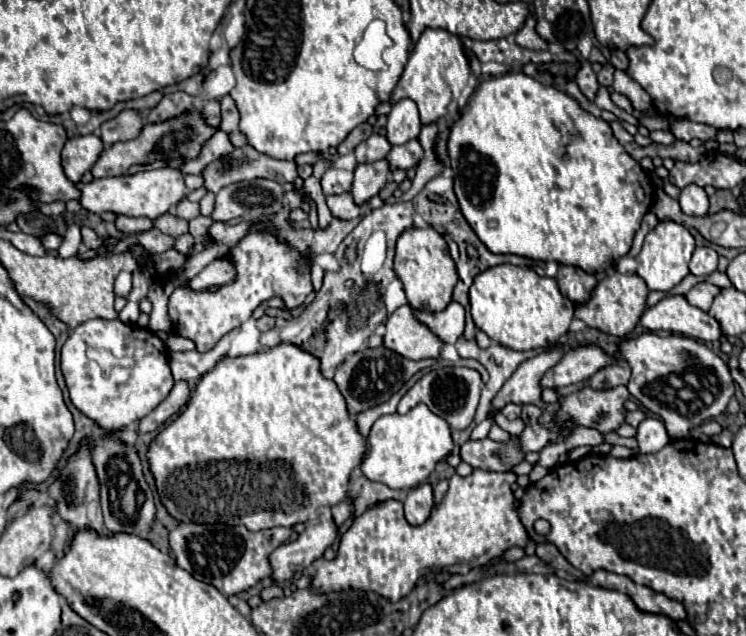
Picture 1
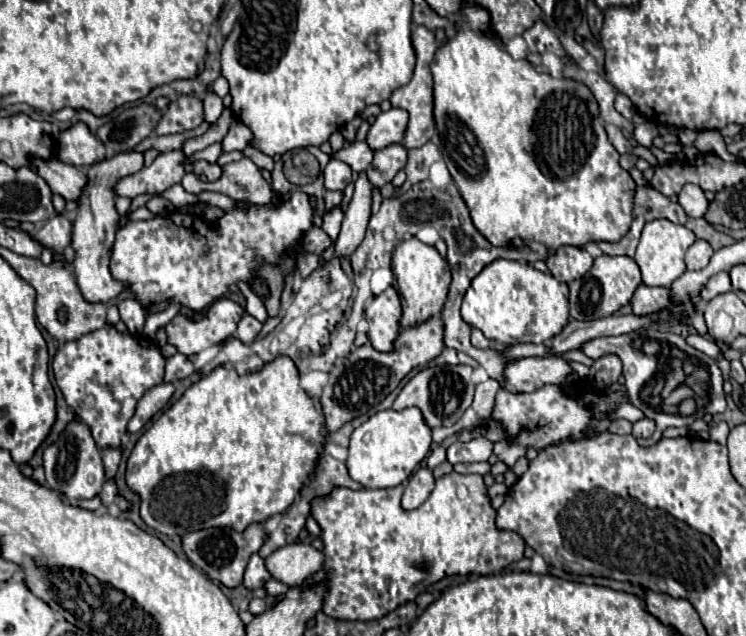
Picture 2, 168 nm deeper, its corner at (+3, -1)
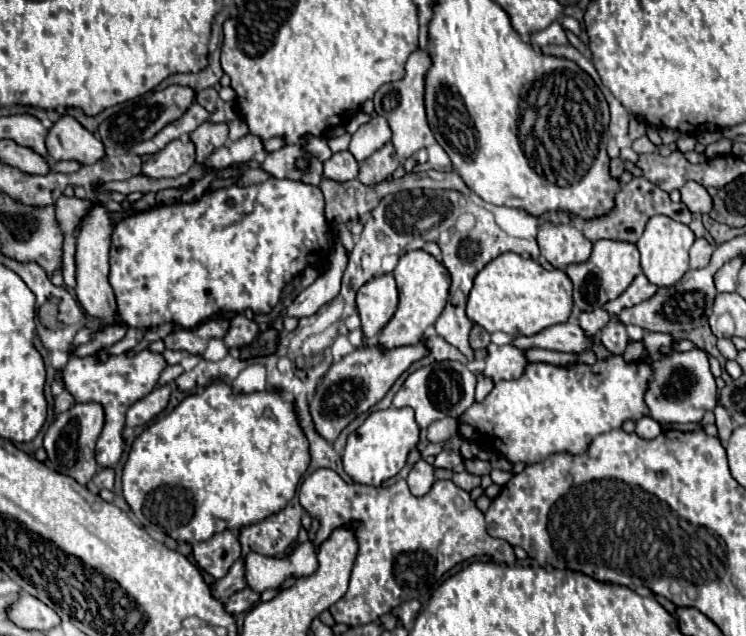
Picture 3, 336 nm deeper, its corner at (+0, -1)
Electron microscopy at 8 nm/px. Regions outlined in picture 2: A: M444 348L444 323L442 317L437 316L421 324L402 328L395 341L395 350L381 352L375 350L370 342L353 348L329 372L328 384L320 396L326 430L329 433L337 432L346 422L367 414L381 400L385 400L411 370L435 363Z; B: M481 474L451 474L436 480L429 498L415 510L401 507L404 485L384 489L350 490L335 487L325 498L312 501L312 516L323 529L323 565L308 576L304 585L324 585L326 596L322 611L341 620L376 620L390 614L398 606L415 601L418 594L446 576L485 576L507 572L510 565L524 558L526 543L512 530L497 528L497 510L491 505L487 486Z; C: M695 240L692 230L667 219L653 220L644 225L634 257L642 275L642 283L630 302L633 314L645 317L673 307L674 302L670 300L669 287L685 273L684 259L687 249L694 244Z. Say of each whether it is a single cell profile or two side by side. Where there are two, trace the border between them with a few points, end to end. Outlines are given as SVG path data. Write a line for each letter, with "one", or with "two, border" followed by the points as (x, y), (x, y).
A: one
B: one
C: two, border (642, 284), (666, 286), (668, 288)

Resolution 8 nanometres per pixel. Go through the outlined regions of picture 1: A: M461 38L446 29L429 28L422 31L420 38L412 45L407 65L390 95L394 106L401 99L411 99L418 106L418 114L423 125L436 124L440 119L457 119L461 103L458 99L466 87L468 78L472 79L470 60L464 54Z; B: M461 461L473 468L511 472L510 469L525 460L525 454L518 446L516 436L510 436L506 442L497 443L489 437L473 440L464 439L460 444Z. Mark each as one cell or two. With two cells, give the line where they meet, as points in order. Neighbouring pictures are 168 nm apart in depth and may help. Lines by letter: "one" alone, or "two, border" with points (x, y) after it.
A: one
B: one

